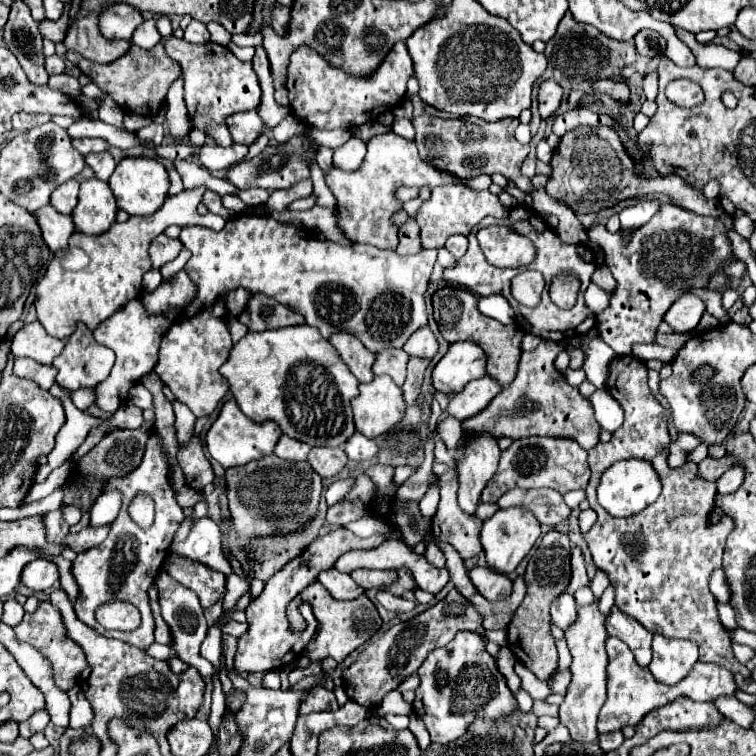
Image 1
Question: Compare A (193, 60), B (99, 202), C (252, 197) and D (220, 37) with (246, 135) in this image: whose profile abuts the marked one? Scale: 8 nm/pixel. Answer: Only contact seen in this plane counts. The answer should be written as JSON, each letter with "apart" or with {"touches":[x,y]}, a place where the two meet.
{"A":{"touches":[239,111]},"B":"apart","C":"apart","D":"apart"}

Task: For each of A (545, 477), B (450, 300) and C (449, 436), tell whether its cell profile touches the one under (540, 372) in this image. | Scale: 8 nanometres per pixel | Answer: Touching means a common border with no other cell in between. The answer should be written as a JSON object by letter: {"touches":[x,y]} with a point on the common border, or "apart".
{"A":{"touches":[554,437]},"B":{"touches":[517,370]},"C":{"touches":[462,431]}}

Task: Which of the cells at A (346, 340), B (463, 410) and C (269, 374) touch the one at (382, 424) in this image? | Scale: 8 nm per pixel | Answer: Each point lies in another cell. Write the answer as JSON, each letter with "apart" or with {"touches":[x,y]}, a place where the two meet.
{"A":{"touches":[367,382]},"B":"apart","C":{"touches":[351,407]}}

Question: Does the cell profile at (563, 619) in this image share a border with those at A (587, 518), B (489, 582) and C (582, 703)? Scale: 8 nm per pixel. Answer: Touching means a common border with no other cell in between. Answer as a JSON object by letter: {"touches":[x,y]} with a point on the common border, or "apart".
{"A":"apart","B":"apart","C":{"touches":[575,618]}}

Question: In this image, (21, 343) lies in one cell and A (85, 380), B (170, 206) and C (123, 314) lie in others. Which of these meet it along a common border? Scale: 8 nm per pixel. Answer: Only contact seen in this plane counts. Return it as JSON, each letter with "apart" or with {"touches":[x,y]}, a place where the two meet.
{"A":{"touches":[60,353]},"B":{"touches":[49,332]},"C":"apart"}

